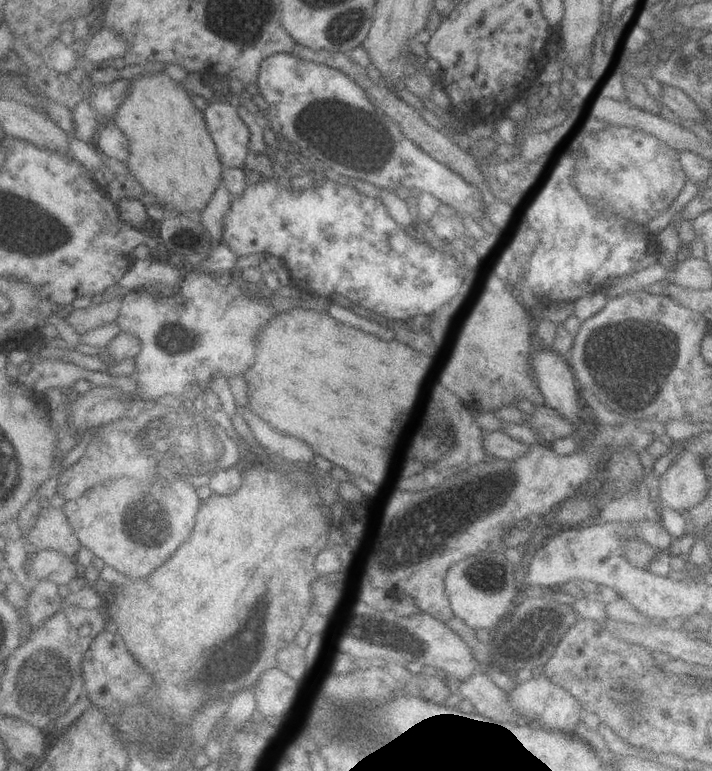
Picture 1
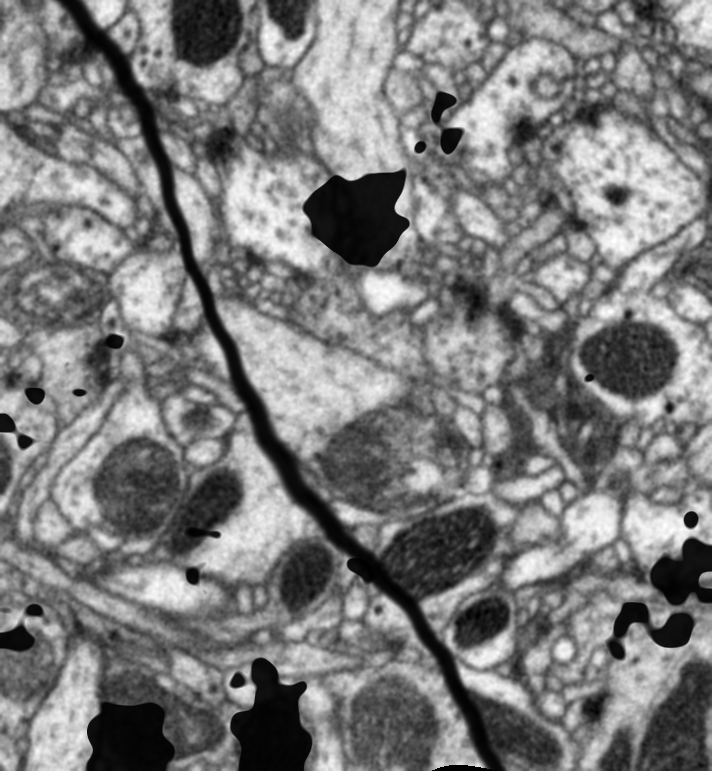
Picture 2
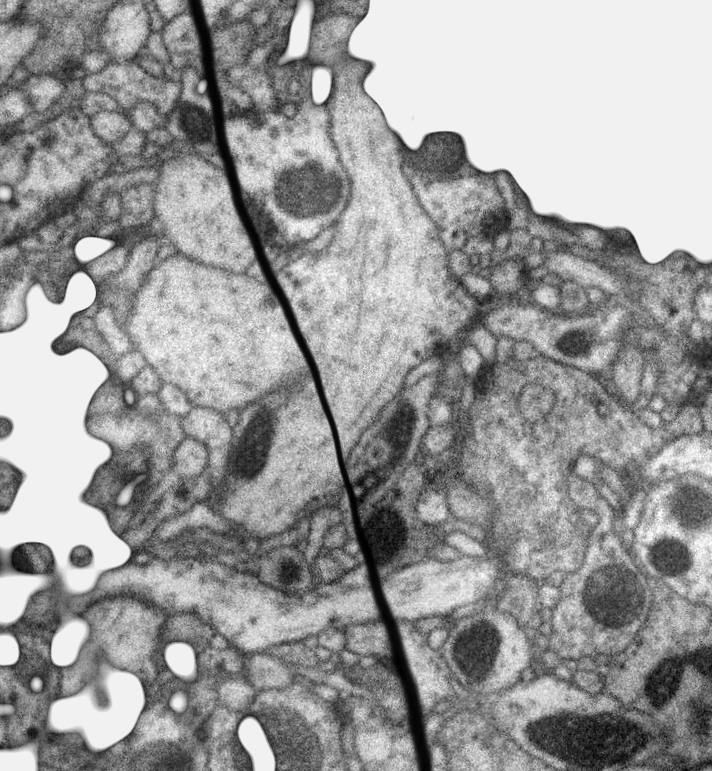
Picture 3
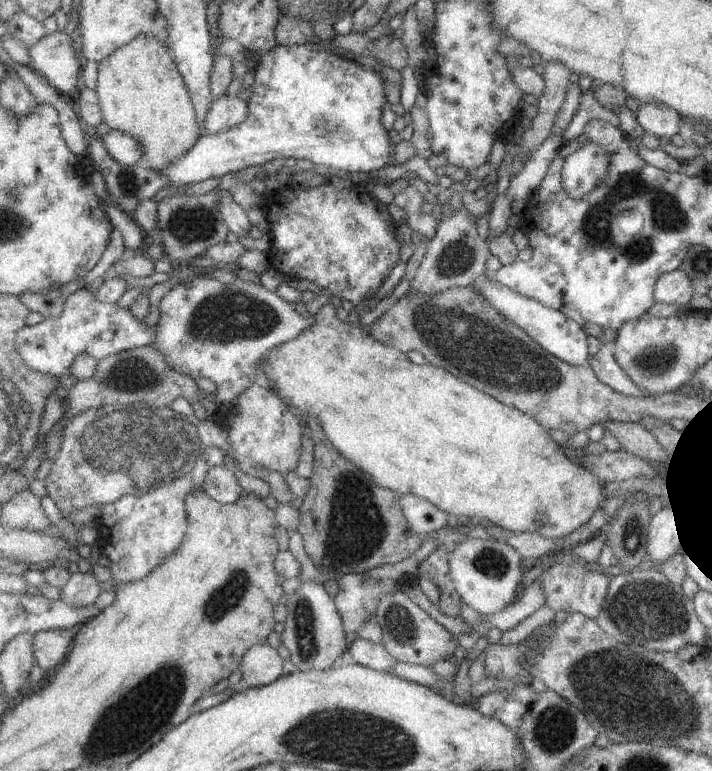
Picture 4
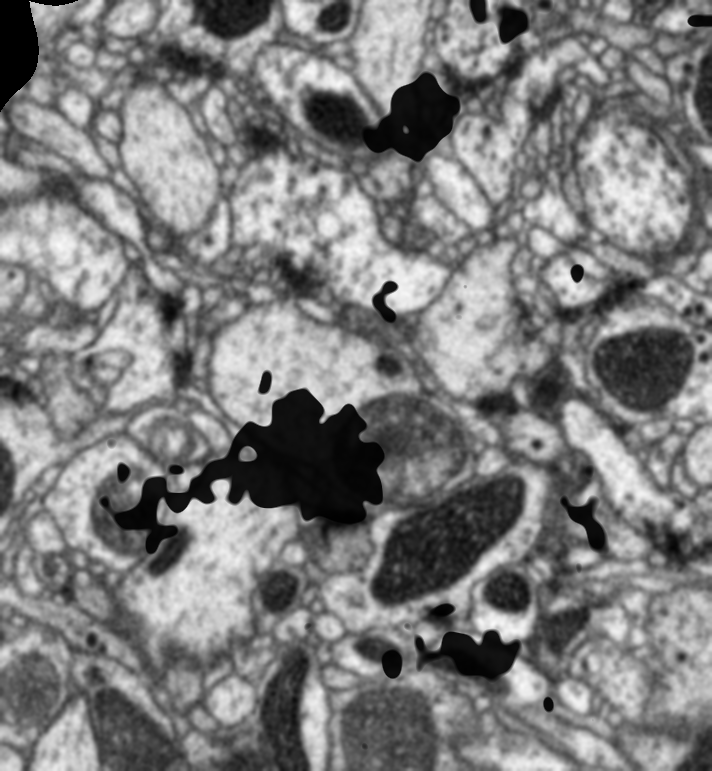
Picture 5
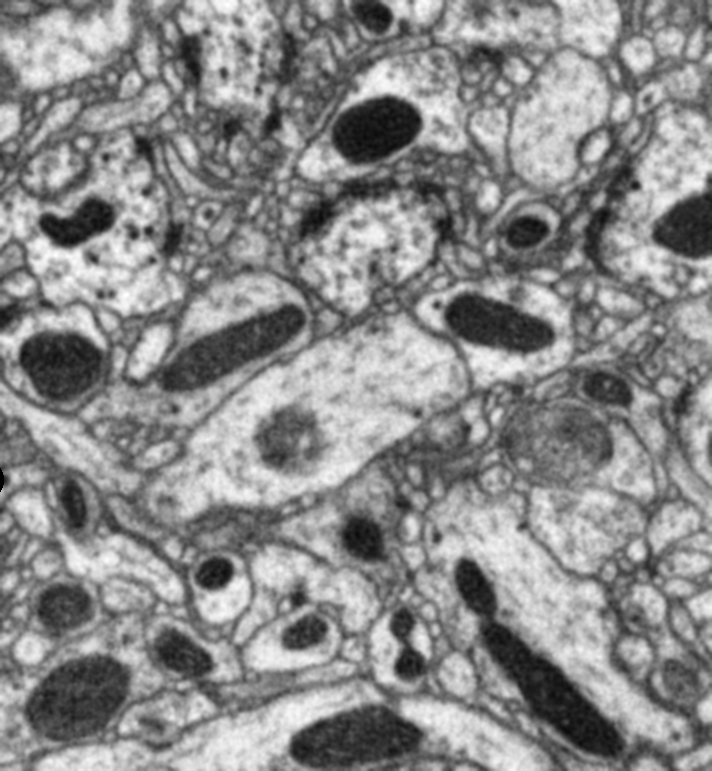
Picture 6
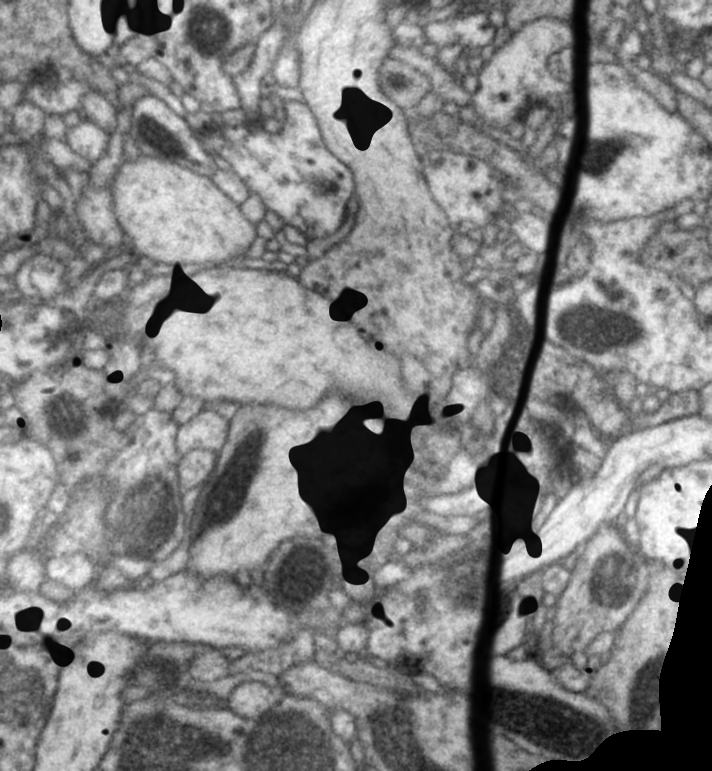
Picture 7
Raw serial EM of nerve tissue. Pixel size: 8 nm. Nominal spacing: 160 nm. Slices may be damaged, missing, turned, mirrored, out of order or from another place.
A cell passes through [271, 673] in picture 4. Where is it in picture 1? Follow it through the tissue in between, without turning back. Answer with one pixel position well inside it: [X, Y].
[279, 691]

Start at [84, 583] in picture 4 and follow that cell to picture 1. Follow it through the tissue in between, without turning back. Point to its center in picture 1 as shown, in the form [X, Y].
[42, 680]

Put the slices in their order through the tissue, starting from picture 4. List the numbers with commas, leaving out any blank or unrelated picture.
4, 6, 1, 5, 2, 7, 3

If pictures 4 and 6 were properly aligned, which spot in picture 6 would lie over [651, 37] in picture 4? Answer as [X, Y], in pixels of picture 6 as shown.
[60, 37]

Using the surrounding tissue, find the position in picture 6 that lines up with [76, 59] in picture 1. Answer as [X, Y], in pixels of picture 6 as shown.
[639, 57]

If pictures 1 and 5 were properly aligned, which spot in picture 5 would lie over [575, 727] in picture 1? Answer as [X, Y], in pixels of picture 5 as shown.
[595, 731]

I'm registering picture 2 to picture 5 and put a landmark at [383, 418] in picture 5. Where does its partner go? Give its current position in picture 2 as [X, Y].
[386, 424]

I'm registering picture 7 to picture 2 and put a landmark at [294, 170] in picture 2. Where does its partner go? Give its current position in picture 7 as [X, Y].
[310, 161]

